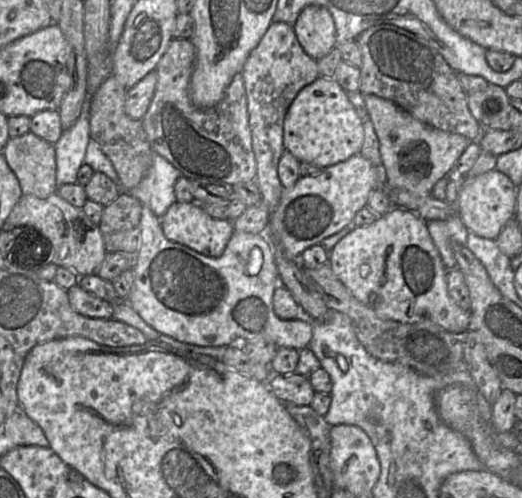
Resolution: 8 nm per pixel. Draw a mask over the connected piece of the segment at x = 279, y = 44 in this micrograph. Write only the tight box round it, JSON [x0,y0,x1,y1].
[241,22,318,216]

